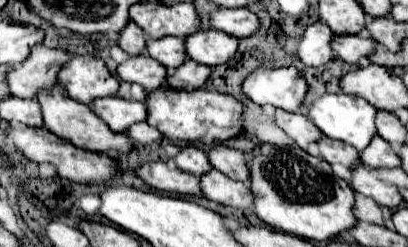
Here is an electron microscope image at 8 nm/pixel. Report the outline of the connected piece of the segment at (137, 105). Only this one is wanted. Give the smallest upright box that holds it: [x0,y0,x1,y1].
[90,97,148,133]

